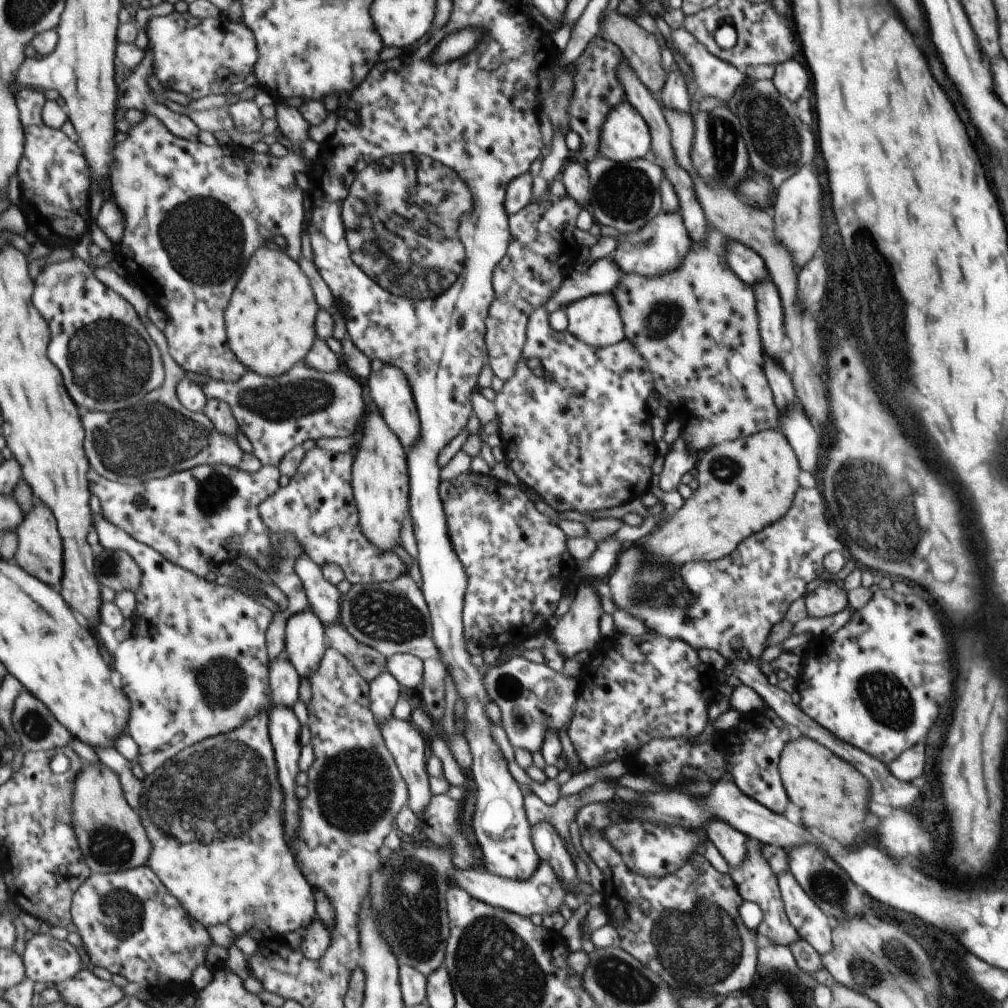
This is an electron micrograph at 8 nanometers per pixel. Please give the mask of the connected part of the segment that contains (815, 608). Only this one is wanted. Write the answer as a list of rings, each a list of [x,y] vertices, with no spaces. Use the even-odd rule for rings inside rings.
[[[823,581],[807,593],[804,604],[807,616],[820,619],[827,615],[835,615],[835,612],[843,610],[848,602],[845,602],[845,592],[837,588],[833,581]]]

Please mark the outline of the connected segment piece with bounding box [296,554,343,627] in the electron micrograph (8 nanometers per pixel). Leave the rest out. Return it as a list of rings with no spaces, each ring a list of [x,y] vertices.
[[[305,554],[297,561],[296,571],[306,587],[310,609],[327,627],[340,623],[343,594],[325,578],[322,566]]]

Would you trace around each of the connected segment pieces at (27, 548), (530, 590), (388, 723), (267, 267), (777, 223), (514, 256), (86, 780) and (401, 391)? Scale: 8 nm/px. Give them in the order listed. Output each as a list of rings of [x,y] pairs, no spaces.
[[[37,498],[33,508],[26,514],[25,520],[20,524],[16,533],[18,534],[17,564],[23,567],[23,570],[27,570],[29,574],[35,574],[39,580],[47,582],[49,586],[61,584],[64,577],[65,549],[53,510]]]
[[[470,470],[453,480],[441,481],[438,494],[445,508],[451,546],[466,573],[463,605],[466,639],[483,648],[496,645],[505,648],[519,646],[530,636],[549,632],[547,621],[555,612],[561,590],[572,583],[572,576],[577,569],[573,557],[569,560],[564,532],[555,526],[555,520],[541,514],[519,486],[510,486],[495,477],[475,474]]]
[[[393,716],[381,721],[378,726],[410,791],[408,806],[416,816],[419,816],[430,799],[425,763],[425,740],[408,721]]]
[[[263,247],[251,258],[226,310],[231,348],[248,370],[279,377],[306,360],[318,339],[320,309],[313,283],[300,262],[286,250]]]
[[[798,168],[794,175],[786,178],[780,184],[771,214],[773,225],[773,237],[787,253],[791,253],[794,266],[799,270],[808,263],[813,252],[819,246],[821,232],[819,232],[819,184],[815,178],[815,172],[809,168]]]
[[[564,195],[555,202],[547,202],[543,197],[531,200],[521,210],[511,213],[511,250],[499,262],[499,270],[495,270],[495,302],[491,302],[486,316],[488,365],[503,382],[514,376],[520,364],[531,314],[535,309],[543,309],[545,302],[567,280],[571,267],[568,250],[573,244],[572,234],[579,230],[581,209],[578,202]]]
[[[103,762],[95,765],[85,763],[84,770],[80,771],[75,781],[74,827],[79,837],[81,850],[93,873],[118,873],[149,866],[150,856],[154,852],[154,844],[151,842],[150,836],[147,836],[147,830],[139,818],[139,813],[129,806],[127,797],[123,794],[117,771]]]
[[[383,365],[378,372],[371,372],[367,388],[379,414],[387,418],[387,426],[410,449],[420,437],[420,424],[412,394],[403,373],[395,367]]]

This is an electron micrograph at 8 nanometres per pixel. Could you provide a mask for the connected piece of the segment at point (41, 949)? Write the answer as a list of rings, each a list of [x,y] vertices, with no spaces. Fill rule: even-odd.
[[[41,931],[28,940],[22,957],[29,979],[34,982],[52,982],[52,986],[75,978],[83,968],[75,946]]]

